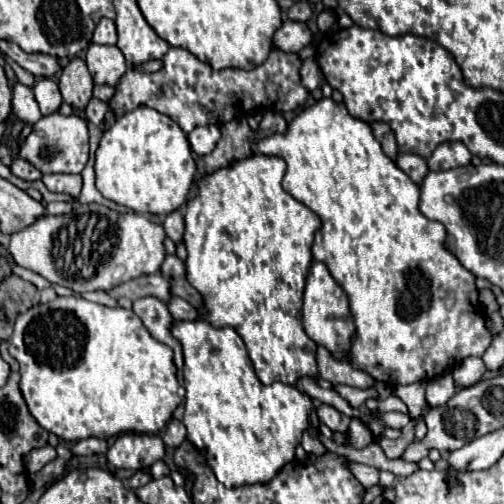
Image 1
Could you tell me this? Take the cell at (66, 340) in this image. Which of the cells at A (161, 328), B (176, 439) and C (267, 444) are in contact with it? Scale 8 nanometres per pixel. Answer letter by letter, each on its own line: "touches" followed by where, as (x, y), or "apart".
A: touches (159, 341)
B: touches (165, 427)
C: touches (185, 392)

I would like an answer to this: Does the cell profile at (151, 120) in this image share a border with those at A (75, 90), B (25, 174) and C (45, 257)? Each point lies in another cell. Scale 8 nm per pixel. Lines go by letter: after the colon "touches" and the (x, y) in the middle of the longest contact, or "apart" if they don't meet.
A: apart
B: apart
C: touches (138, 212)

